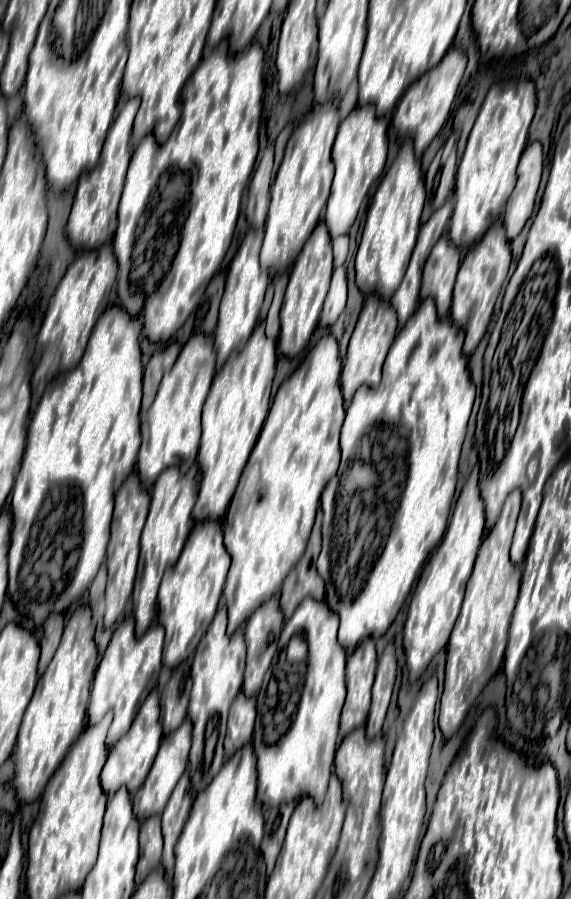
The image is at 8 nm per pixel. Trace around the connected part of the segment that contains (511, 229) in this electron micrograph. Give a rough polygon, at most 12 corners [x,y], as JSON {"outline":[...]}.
{"outline":[[533,142],[517,168],[517,186],[503,212],[505,236],[521,234],[533,214],[543,152]]}

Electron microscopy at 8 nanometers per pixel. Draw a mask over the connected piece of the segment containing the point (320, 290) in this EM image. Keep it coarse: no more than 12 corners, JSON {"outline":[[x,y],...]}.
{"outline":[[321,220],[291,270],[279,350],[295,358],[319,324],[333,272]]}

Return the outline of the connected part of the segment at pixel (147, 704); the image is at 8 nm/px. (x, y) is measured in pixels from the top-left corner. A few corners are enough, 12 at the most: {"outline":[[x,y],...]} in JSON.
{"outline":[[157,690],[101,772],[107,796],[145,784],[163,728]]}

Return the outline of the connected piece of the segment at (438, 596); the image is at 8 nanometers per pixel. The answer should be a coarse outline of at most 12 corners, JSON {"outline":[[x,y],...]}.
{"outline":[[473,470],[403,630],[411,684],[447,648],[485,532]]}

